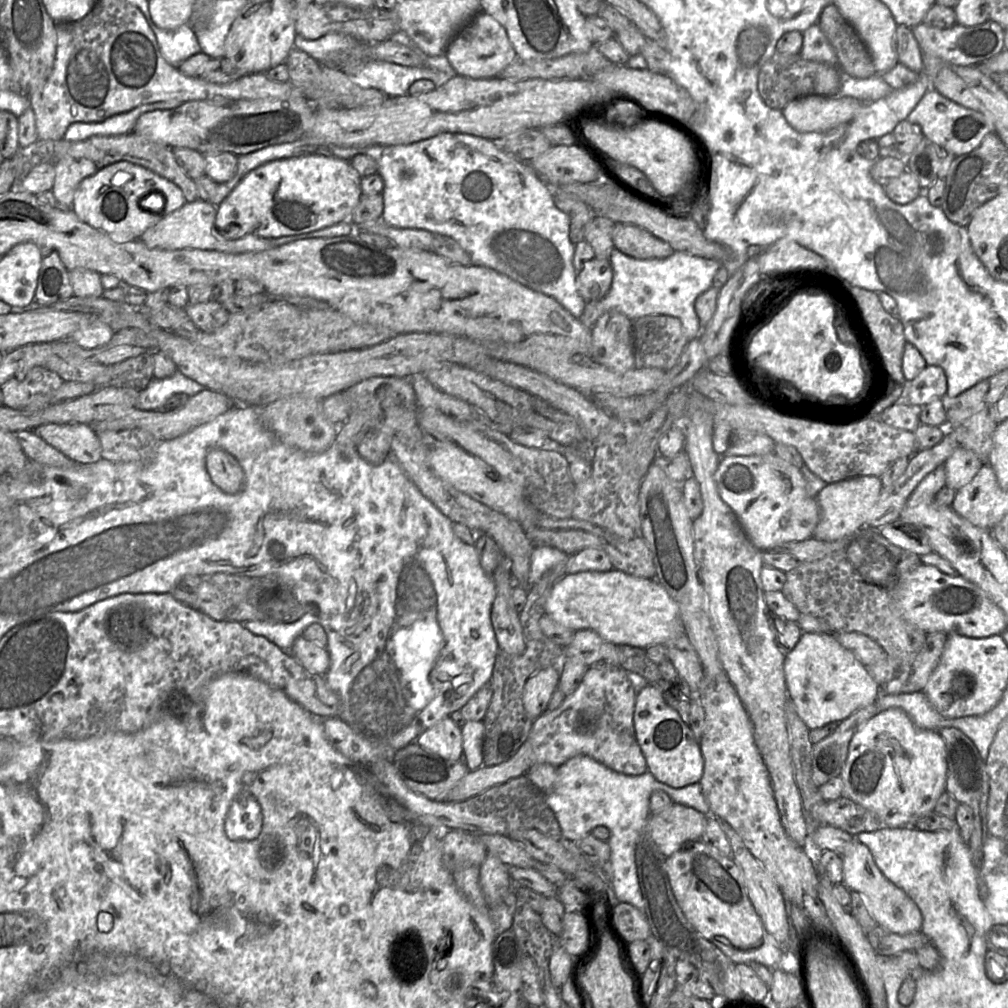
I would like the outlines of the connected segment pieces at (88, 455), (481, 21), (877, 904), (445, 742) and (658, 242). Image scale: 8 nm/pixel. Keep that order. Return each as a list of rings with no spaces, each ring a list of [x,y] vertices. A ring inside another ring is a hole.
[[[46,424],[35,429],[35,433],[48,445],[78,463],[93,463],[102,459],[99,439],[89,425]]]
[[[484,11],[476,14],[450,41],[445,54],[457,75],[472,79],[496,77],[517,59],[505,28]]]
[[[857,839],[851,852],[843,855],[843,884],[850,890],[860,893],[870,909],[878,926],[895,934],[919,932],[922,928],[922,915],[917,904],[899,887],[890,882],[876,865],[867,846]]]
[[[450,716],[425,730],[414,742],[450,761],[458,761],[463,753],[461,728]]]
[[[615,224],[613,245],[620,252],[636,259],[663,259],[674,253],[668,243],[629,224]]]

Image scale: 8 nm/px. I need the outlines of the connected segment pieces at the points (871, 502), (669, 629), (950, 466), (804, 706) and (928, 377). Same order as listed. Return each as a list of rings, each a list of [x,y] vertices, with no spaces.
[[[856,476],[827,484],[816,496],[820,517],[813,538],[834,542],[866,526],[881,491],[881,479],[877,476]]]
[[[614,568],[607,572],[566,574],[552,586],[545,603],[545,615],[574,631],[594,631],[616,646],[629,645],[641,649],[664,645],[683,630],[677,603],[656,579],[638,578]]]
[[[959,446],[944,464],[945,486],[957,492],[973,479],[983,463],[973,451]]]
[[[802,633],[798,644],[785,656],[784,674],[787,699],[794,704],[797,714],[810,730],[830,723],[841,723],[858,710],[875,703],[880,695],[878,685],[867,667],[844,648],[833,633]]]
[[[927,365],[913,380],[905,380],[905,401],[912,406],[923,406],[935,399],[943,399],[946,392],[947,378],[939,366]]]

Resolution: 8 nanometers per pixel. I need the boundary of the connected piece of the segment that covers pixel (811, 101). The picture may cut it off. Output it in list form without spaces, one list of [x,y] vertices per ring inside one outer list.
[[[807,95],[790,101],[781,111],[798,132],[826,132],[852,120],[862,106],[850,96]]]

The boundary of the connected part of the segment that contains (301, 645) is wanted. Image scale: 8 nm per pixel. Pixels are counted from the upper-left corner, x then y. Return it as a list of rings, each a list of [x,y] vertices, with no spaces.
[[[304,635],[296,638],[289,653],[311,673],[324,676],[329,669],[330,656],[328,651],[306,639]]]

